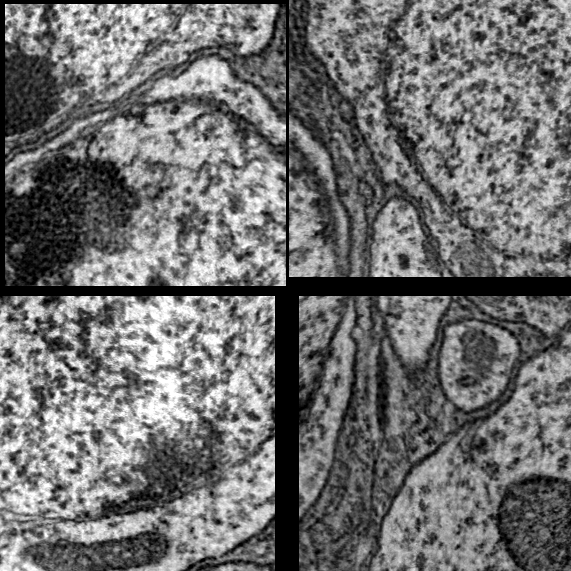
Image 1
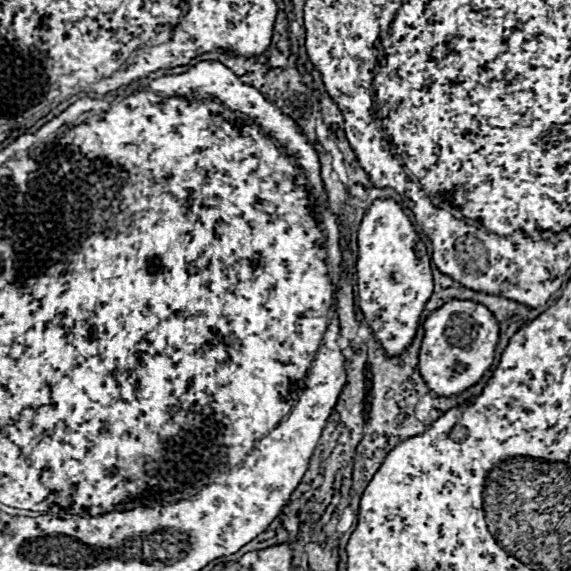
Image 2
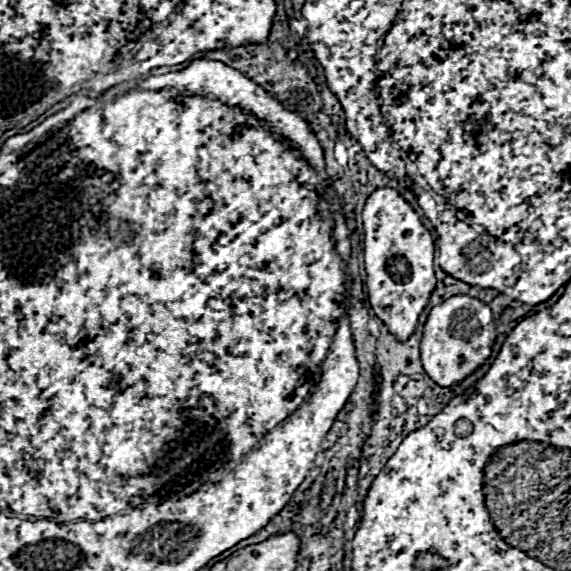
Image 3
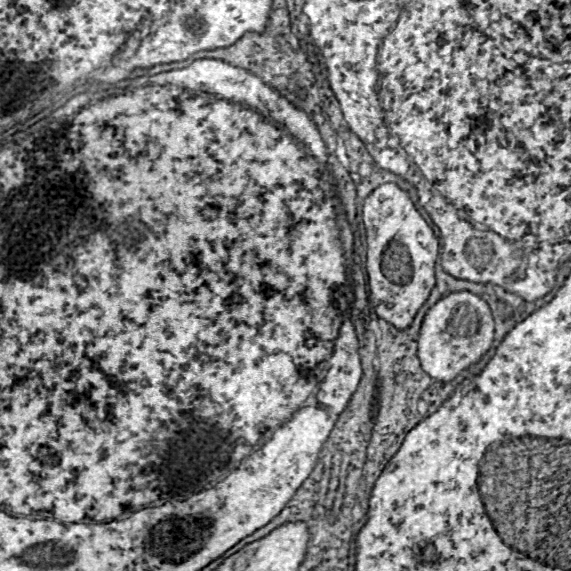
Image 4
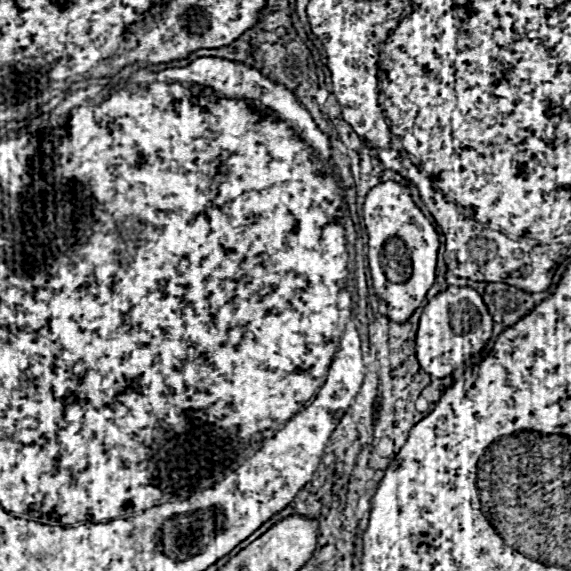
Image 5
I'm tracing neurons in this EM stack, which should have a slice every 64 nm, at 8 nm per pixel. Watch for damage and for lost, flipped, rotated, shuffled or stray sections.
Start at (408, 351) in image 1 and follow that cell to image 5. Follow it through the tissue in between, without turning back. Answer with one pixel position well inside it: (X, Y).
(390, 211)

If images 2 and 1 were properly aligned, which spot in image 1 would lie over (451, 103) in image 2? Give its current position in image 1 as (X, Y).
(466, 93)

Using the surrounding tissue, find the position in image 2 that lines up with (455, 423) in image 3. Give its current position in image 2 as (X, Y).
(451, 428)

